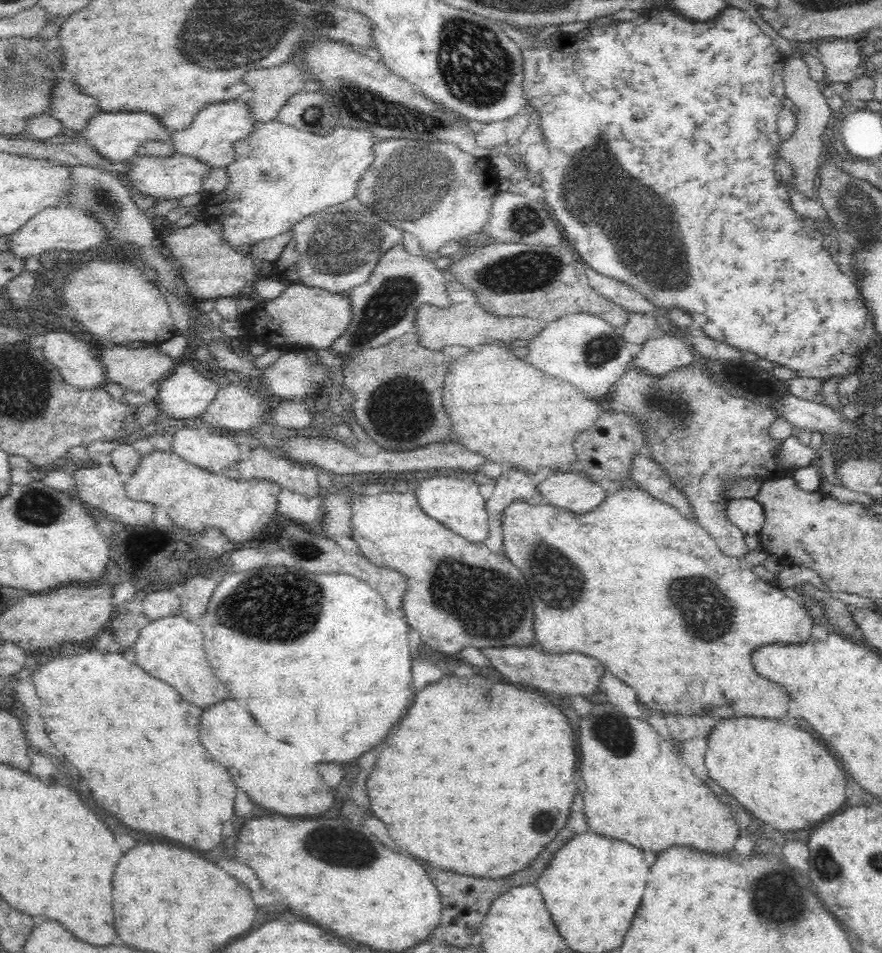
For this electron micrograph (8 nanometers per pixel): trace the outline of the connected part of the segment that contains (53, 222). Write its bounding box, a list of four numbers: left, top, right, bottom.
[11,206,109,260]

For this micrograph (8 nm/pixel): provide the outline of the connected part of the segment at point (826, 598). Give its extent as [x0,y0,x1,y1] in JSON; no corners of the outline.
[802,585,858,636]

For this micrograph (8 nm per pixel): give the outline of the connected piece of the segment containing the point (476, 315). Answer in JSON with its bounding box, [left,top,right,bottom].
[415,271,546,351]

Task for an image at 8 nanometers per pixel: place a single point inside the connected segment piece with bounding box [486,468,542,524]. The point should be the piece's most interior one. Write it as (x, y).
(516, 484)

